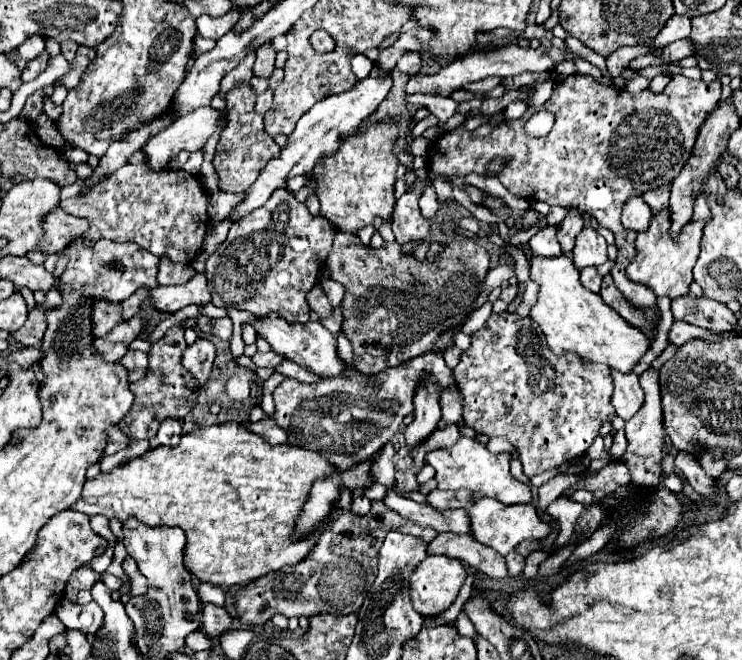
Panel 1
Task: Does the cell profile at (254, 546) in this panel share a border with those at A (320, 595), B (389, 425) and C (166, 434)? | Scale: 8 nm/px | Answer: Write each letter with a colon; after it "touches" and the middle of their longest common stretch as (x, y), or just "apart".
A: touches (286, 564)
B: touches (315, 452)
C: touches (171, 445)

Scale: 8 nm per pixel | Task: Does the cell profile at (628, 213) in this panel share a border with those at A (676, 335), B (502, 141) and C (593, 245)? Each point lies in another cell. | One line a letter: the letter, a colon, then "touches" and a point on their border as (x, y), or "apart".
A: apart
B: touches (621, 214)
C: apart

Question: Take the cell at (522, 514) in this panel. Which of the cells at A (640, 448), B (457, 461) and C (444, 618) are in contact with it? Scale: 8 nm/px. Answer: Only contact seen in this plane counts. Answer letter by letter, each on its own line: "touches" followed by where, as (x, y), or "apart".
A: apart
B: touches (502, 502)
C: apart

